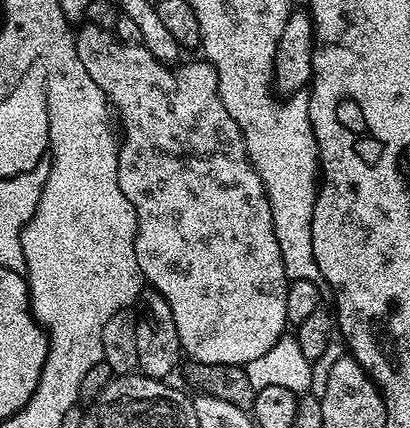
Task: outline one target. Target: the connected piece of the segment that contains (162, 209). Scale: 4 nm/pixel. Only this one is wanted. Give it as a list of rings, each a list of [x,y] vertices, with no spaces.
[[[84,23],[79,26],[79,33],[77,35],[77,42],[81,46],[87,55],[89,60],[89,73],[90,79],[94,79],[94,83],[98,88],[105,94],[108,101],[113,106],[117,105],[120,108],[120,117],[124,120],[124,139],[122,135],[122,144],[119,146],[120,155],[120,186],[122,191],[126,191],[126,195],[131,199],[132,206],[136,209],[136,253],[140,256],[140,271],[144,274],[147,284],[151,286],[155,292],[163,295],[168,301],[170,311],[174,315],[174,323],[178,327],[178,339],[180,340],[180,348],[185,354],[189,353],[189,358],[192,361],[200,361],[204,365],[239,365],[241,367],[251,366],[251,361],[259,362],[261,359],[267,358],[269,354],[275,350],[275,347],[280,338],[285,336],[286,330],[284,329],[287,325],[290,325],[290,318],[288,315],[288,290],[290,288],[290,278],[284,267],[283,253],[279,247],[279,239],[276,234],[276,228],[274,227],[274,219],[272,218],[272,204],[268,202],[268,191],[266,183],[260,177],[260,173],[254,166],[252,166],[252,160],[248,158],[248,148],[244,142],[244,132],[238,127],[238,123],[230,115],[230,111],[226,111],[226,103],[222,103],[222,95],[220,94],[220,80],[216,74],[216,68],[207,61],[207,59],[199,59],[200,61],[188,61],[185,60],[183,63],[177,64],[173,67],[171,64],[162,62],[153,55],[144,44],[131,45],[125,41],[120,41],[116,37],[115,32],[111,29],[103,29],[97,25],[91,23]]]

